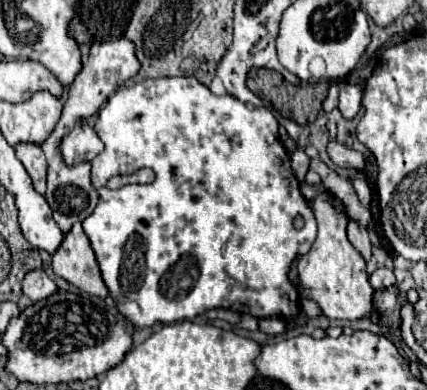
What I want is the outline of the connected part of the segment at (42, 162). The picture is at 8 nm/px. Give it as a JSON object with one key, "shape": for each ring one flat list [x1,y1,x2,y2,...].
{"shape":[[16,145,16,157,24,163,34,189,44,195,46,193,46,157,38,145]]}

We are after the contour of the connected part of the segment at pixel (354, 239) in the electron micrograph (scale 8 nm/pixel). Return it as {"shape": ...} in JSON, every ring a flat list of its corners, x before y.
{"shape":[[348,221,348,239,350,239,350,243,362,253,362,257,364,259,370,259,370,239,368,239,368,231,366,231,366,227,362,227,362,225,358,225,356,221]]}

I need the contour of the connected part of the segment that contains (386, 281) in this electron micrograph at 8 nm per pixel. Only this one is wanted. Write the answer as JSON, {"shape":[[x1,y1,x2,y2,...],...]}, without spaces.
{"shape":[[380,267,370,275,370,283,374,289,386,289,386,287,392,287,396,283,396,279,394,279,394,273,390,269]]}

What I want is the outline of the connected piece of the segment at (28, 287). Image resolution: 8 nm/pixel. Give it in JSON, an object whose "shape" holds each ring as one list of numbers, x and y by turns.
{"shape":[[38,269,38,271,30,271,24,277,22,291,24,291,24,295,28,295,36,303,36,301,42,301,42,299,54,295,58,291,58,287,42,269]]}

